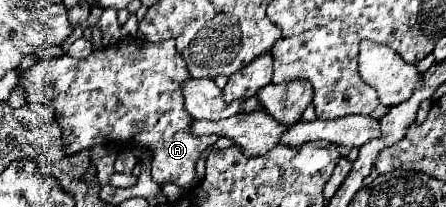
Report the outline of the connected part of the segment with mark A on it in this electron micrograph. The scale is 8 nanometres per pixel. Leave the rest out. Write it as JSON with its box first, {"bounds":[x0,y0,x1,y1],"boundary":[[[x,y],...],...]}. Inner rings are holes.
{"bounds":[19,39,219,187],"boundary":[[[133,39],[129,43],[115,43],[103,47],[101,51],[91,53],[85,59],[73,59],[69,55],[55,57],[49,61],[39,61],[31,69],[19,73],[19,83],[25,91],[27,103],[45,103],[55,109],[57,123],[63,129],[63,149],[73,155],[83,149],[91,149],[95,145],[107,147],[149,147],[153,149],[153,181],[175,183],[179,187],[187,187],[195,177],[195,165],[203,151],[211,147],[219,137],[205,135],[195,137],[189,131],[189,113],[183,107],[183,93],[179,89],[181,83],[189,79],[189,71],[185,61],[175,49],[173,39],[165,39],[159,43],[149,43],[143,39]]]}

